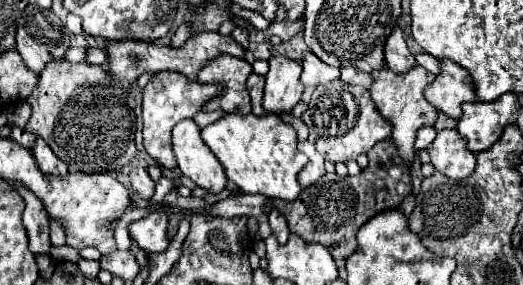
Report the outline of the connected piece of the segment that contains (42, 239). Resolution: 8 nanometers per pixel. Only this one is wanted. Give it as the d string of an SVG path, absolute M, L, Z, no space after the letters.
M16 185L16 191L22 195L24 203L26 203L26 213L22 215L24 227L28 231L28 247L34 255L40 253L50 253L50 221L48 215L44 211L44 203L40 203L40 199L36 199L36 195L32 195L28 189Z

